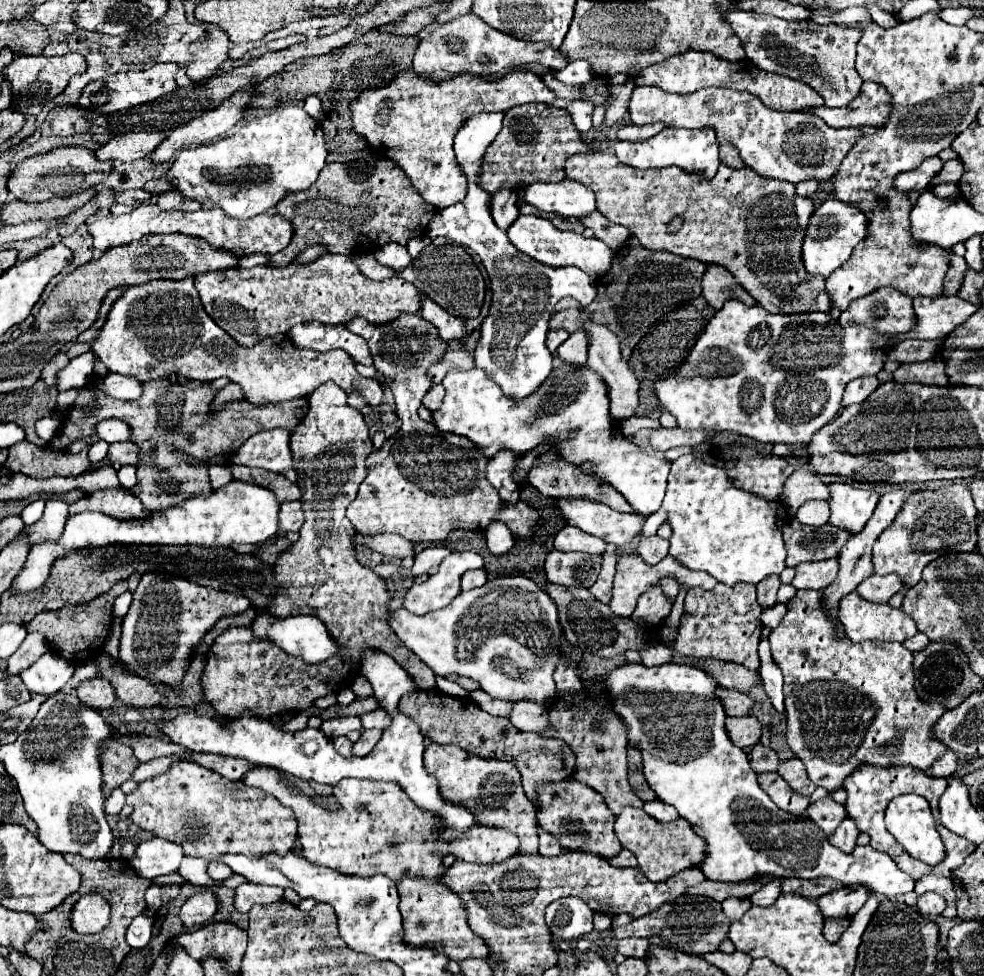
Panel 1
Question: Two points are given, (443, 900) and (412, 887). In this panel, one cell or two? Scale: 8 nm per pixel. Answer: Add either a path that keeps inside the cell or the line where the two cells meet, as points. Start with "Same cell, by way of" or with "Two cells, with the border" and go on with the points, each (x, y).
Same cell, by way of (443, 899)

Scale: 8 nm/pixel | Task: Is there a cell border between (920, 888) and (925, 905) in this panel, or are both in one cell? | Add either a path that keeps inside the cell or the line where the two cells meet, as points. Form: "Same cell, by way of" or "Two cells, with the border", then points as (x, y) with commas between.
Two cells, with the border (918, 896), (922, 896), (926, 892), (935, 892), (944, 897), (947, 903)

